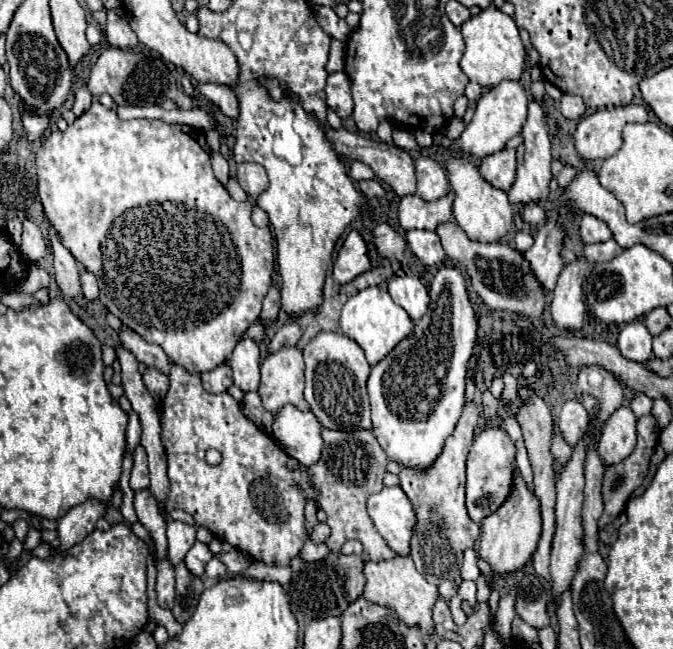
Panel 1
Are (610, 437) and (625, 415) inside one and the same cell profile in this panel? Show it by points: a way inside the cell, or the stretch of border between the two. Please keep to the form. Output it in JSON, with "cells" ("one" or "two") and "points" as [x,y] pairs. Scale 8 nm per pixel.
{"cells":"one","points":[[616,426]]}

